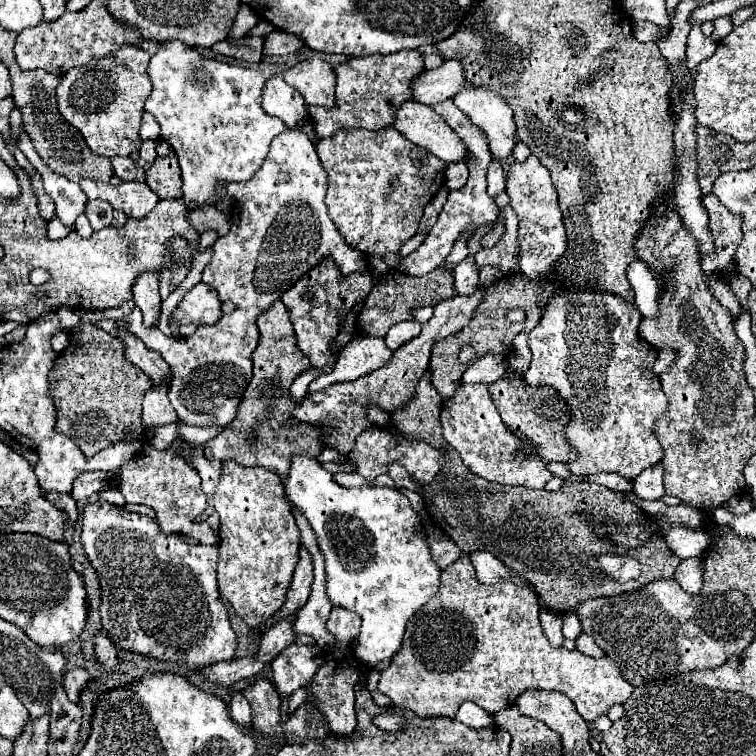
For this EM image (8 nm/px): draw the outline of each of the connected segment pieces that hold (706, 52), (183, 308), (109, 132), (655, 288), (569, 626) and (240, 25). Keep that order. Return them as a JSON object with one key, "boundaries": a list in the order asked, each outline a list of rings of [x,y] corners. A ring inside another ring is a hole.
{"boundaries":[[[[692,26],[688,42],[686,42],[686,70],[692,80],[696,76],[696,66],[702,60],[710,58],[714,54],[714,50],[716,50],[716,42],[704,35],[700,26]]],[[[198,282],[194,288],[190,288],[190,292],[172,312],[172,318],[178,320],[182,336],[192,336],[198,326],[216,324],[222,318],[220,306],[222,302],[218,300],[214,288],[204,282]]],[[[124,46],[114,56],[94,60],[86,68],[72,68],[66,72],[56,88],[58,110],[74,128],[80,130],[86,144],[100,156],[130,156],[142,146],[138,136],[144,102],[152,92],[150,76],[146,72],[150,54],[138,46]]],[[[632,262],[626,268],[626,278],[634,290],[634,302],[644,316],[658,316],[658,298],[662,294],[662,282],[646,262]]],[[[574,612],[570,614],[564,614],[564,626],[562,626],[562,632],[564,632],[564,638],[574,638],[578,636],[582,630],[580,630],[580,620]]],[[[242,4],[240,10],[238,10],[238,16],[236,16],[236,22],[234,22],[234,26],[232,26],[230,38],[242,38],[242,36],[246,36],[248,30],[256,26],[256,22],[258,22],[256,12],[254,12],[250,6]]]]}

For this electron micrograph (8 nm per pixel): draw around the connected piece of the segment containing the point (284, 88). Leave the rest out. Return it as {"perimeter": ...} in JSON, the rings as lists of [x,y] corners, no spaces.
{"perimeter":[[[274,76],[272,80],[266,82],[262,98],[264,98],[262,108],[270,116],[284,120],[284,124],[288,128],[300,128],[300,130],[308,132],[308,138],[314,144],[318,142],[314,124],[310,122],[310,114],[308,114],[308,108],[304,104],[302,96],[298,96],[298,92],[292,86],[288,86],[280,76]]]}

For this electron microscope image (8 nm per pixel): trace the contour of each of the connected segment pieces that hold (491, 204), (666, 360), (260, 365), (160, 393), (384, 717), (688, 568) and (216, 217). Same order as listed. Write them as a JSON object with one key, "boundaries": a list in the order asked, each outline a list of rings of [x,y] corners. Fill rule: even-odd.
{"boundaries":[[[[446,100],[446,102],[440,102],[436,106],[432,106],[448,124],[450,128],[466,142],[468,146],[468,152],[472,152],[474,156],[474,162],[470,164],[470,178],[466,182],[466,186],[458,192],[450,192],[448,196],[448,202],[444,204],[442,212],[440,212],[440,218],[438,222],[434,224],[434,228],[430,230],[428,238],[422,242],[422,246],[418,250],[414,250],[410,256],[402,258],[400,260],[400,266],[398,270],[404,272],[404,274],[410,274],[410,276],[424,276],[428,272],[432,272],[436,266],[440,266],[444,262],[444,258],[450,254],[450,248],[454,246],[456,240],[460,240],[460,236],[466,232],[466,230],[472,230],[476,232],[478,228],[488,228],[492,230],[496,226],[496,220],[498,220],[498,206],[496,202],[488,196],[486,192],[486,172],[488,172],[488,166],[492,162],[492,154],[490,154],[490,148],[486,144],[486,138],[482,136],[482,128],[478,128],[476,124],[470,124],[468,116],[464,112],[460,112],[458,106],[454,106],[452,100]]],[[[660,350],[658,352],[658,360],[654,364],[654,374],[662,374],[664,370],[668,370],[676,360],[676,354],[672,350]]],[[[276,300],[266,312],[262,312],[256,324],[260,330],[260,342],[252,354],[254,376],[244,392],[238,416],[232,420],[232,424],[226,426],[222,434],[204,444],[204,452],[208,460],[236,460],[244,466],[264,466],[284,478],[288,474],[290,458],[294,454],[318,458],[322,452],[320,436],[314,426],[290,422],[290,412],[294,410],[296,402],[290,400],[288,388],[294,378],[312,368],[312,364],[294,344],[296,338],[292,322],[282,300]]],[[[166,384],[154,386],[148,390],[148,394],[144,396],[144,414],[142,414],[142,422],[146,428],[154,428],[160,424],[172,424],[174,420],[178,420],[178,414],[174,412],[168,396],[166,396]]],[[[382,712],[382,714],[374,716],[374,726],[384,732],[398,732],[406,726],[406,718],[396,712]]],[[[702,558],[684,560],[674,574],[674,580],[678,580],[678,584],[690,594],[698,594],[702,588],[702,568],[698,566],[700,560]]],[[[206,206],[206,208],[196,208],[190,212],[190,216],[186,216],[190,220],[190,226],[202,234],[206,230],[214,230],[218,236],[226,236],[228,228],[230,228],[230,220],[224,212],[220,212],[218,208]]]]}

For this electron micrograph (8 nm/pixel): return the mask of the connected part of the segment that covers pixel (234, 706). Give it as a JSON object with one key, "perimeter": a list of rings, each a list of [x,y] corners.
{"perimeter":[[[238,692],[230,700],[230,716],[238,726],[250,726],[252,716],[250,716],[250,704],[244,700],[244,696]]]}

